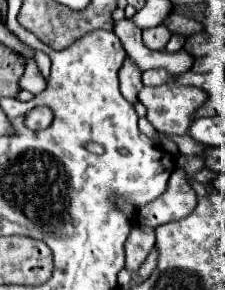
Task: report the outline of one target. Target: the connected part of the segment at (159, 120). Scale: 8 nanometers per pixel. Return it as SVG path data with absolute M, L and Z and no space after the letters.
M176 75L158 87L142 87L138 101L148 109L146 119L156 131L166 135L188 135L194 113L206 103L208 93L192 87L178 85Z

